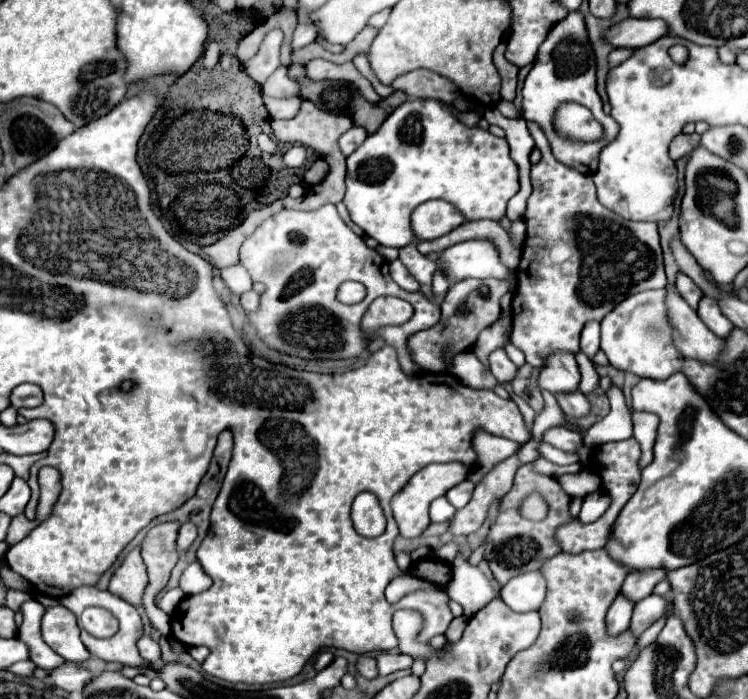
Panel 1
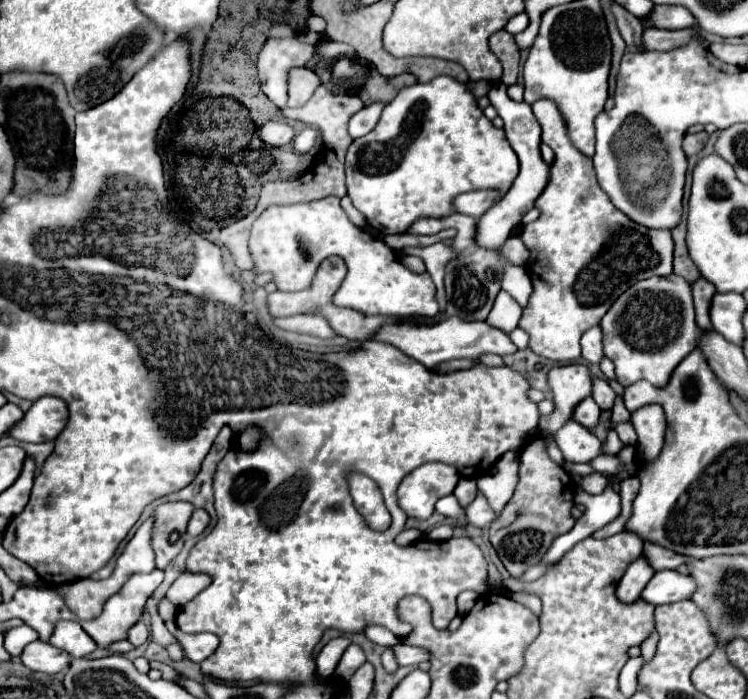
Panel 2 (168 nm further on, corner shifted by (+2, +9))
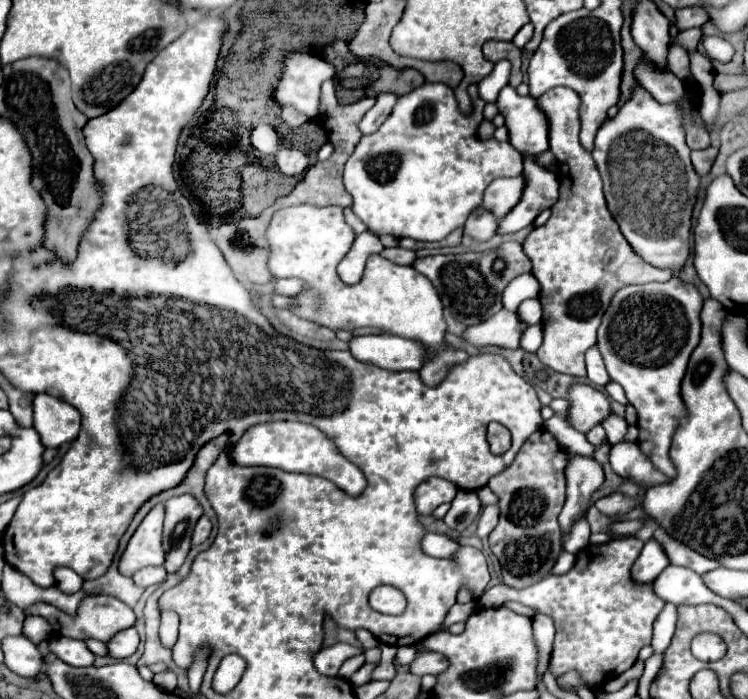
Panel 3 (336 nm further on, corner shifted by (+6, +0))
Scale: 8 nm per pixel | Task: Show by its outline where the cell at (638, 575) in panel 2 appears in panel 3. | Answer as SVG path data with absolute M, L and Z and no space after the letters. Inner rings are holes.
M651 538L643 546L637 562L633 564L633 578L635 582L653 582L667 566L669 566L667 552L663 552L663 546Z

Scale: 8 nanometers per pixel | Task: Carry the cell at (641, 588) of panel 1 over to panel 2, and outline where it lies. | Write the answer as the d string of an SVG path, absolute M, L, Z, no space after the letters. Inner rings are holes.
M645 543L643 555L647 555L647 559L651 559L651 567L655 567L655 571L677 569L681 563L687 563L687 557L677 555L661 545L655 545L655 543Z

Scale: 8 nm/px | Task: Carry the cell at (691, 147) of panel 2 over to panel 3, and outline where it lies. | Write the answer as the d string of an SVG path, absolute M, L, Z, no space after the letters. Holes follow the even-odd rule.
M705 148L705 150L693 150L691 152L691 162L693 162L693 166L695 166L695 170L697 170L697 174L699 176L707 176L709 174L709 170L711 170L711 164L713 164L713 160L715 160L715 156L717 156L717 148Z

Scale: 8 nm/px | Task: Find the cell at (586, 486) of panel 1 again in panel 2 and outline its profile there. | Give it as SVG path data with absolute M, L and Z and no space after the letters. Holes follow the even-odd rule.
M591 473L591 475L585 475L585 477L581 477L581 481L579 481L579 487L581 487L583 491L591 493L591 495L601 493L601 491L605 489L605 485L607 485L607 477L603 477L601 473Z

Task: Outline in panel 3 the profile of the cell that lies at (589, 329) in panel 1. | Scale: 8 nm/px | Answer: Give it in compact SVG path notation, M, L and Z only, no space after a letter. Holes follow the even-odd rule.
M597 346L589 348L587 352L587 378L595 384L595 386L607 386L611 382L607 370L605 370L605 364L603 364L603 358L597 350Z

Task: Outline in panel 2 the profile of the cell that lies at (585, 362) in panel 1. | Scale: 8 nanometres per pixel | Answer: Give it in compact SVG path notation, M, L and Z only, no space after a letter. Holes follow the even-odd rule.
M593 377L593 399L601 409L611 409L613 399L615 399L615 391L609 387L609 383L605 379Z

